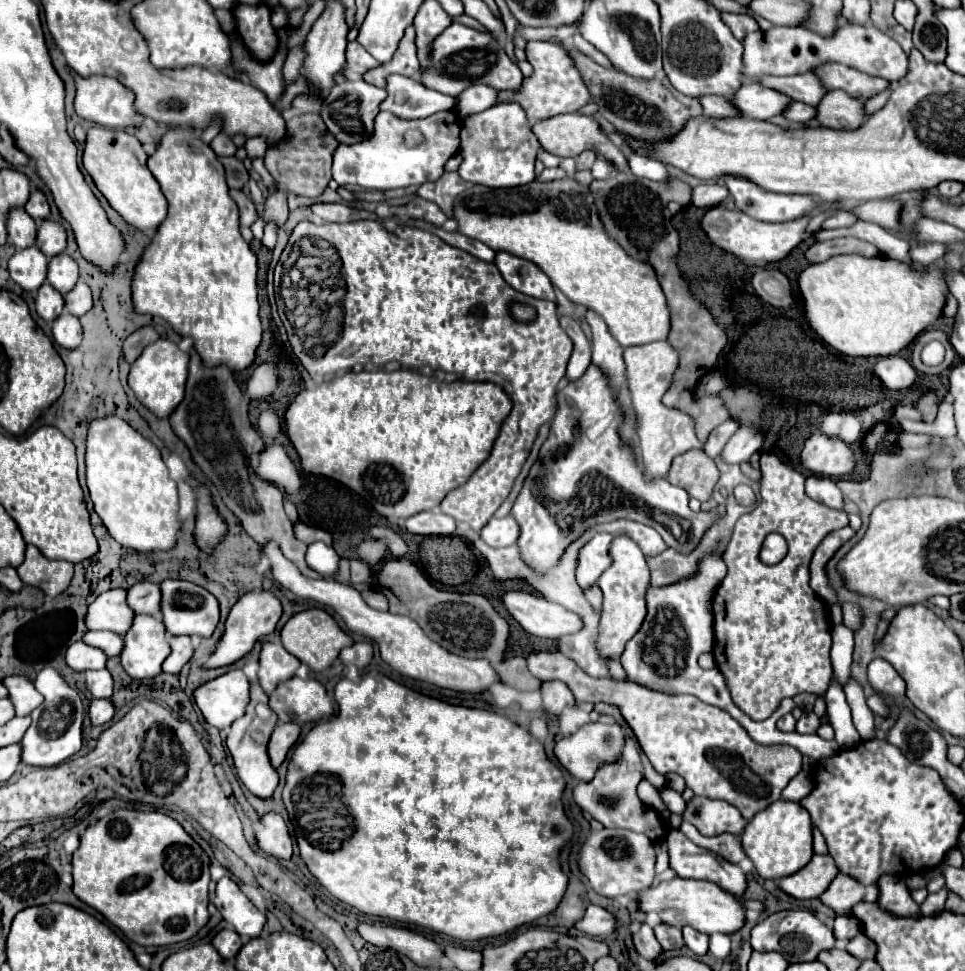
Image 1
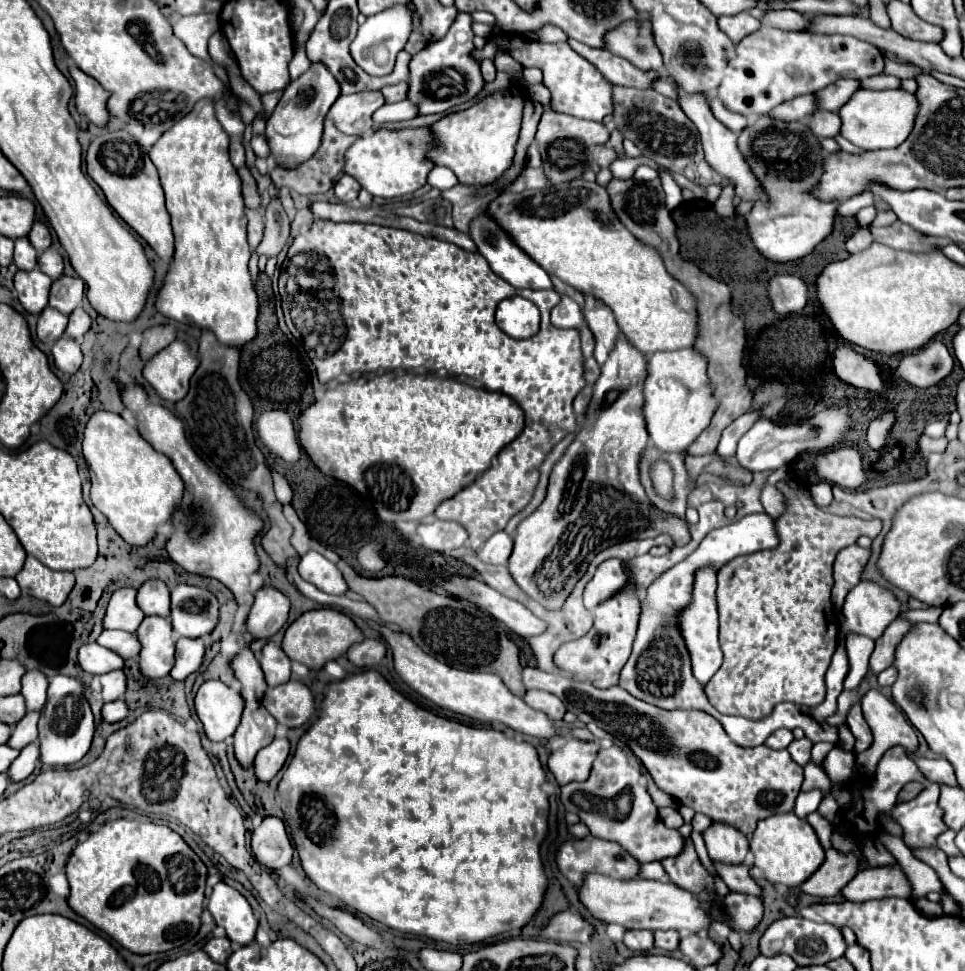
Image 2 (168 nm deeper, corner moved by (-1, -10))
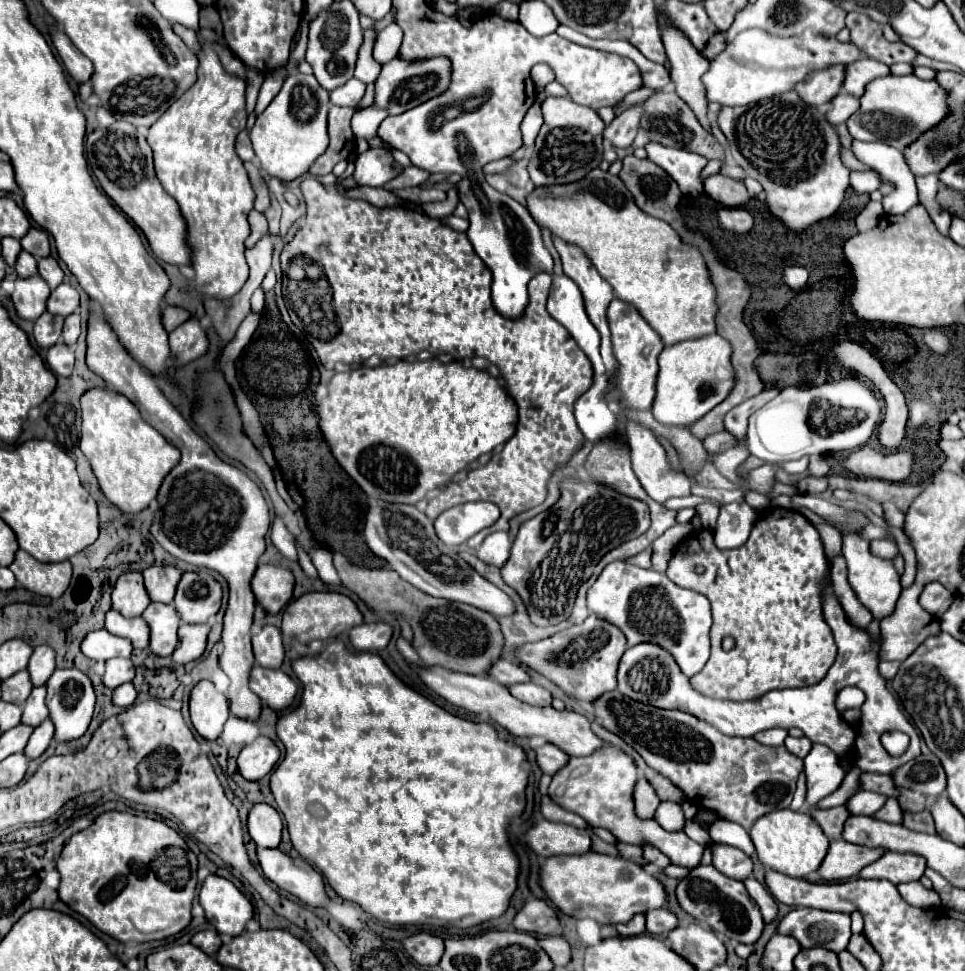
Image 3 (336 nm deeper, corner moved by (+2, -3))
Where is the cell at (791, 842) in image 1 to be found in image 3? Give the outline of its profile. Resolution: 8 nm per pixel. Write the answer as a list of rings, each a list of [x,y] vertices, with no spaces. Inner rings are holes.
[[[780,809],[762,815],[750,829],[750,837],[764,867],[798,879],[814,873],[820,867],[830,845],[828,837],[822,833],[820,825],[810,815],[792,809]]]

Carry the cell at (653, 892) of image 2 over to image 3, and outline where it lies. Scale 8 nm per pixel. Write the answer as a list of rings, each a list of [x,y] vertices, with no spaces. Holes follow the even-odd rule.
[[[586,853],[580,857],[560,855],[550,857],[542,865],[540,885],[562,913],[576,919],[590,917],[600,923],[628,923],[638,913],[648,913],[652,909],[664,909],[668,905],[668,895],[664,885],[640,865],[626,861],[622,857]]]

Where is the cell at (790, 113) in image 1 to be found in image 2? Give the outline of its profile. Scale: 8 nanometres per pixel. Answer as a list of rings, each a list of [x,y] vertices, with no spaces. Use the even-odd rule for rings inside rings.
[[[817,110],[817,112],[813,114],[813,118],[809,120],[809,128],[811,128],[813,134],[819,136],[819,138],[827,138],[827,136],[833,138],[833,136],[839,134],[839,128],[841,128],[839,114]]]

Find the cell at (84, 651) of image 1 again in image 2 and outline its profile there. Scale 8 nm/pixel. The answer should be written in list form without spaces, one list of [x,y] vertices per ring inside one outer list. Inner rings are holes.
[[[91,642],[79,648],[79,664],[89,674],[107,674],[111,670],[123,668],[125,662],[117,652],[111,652],[109,648],[103,648],[97,642]]]

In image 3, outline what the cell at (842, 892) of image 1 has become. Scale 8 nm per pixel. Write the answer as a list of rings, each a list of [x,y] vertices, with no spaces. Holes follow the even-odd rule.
[[[884,853],[860,871],[862,879],[886,879],[894,885],[918,881],[924,875],[924,857],[912,853]]]

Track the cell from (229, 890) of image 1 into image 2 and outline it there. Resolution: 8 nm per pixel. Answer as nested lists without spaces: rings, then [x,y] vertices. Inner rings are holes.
[[[225,882],[213,886],[213,894],[209,896],[207,910],[211,912],[217,926],[223,926],[227,938],[241,946],[247,946],[255,938],[257,918],[245,896],[241,896],[235,888]]]

